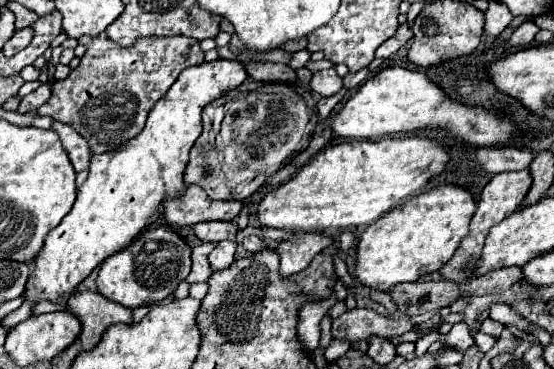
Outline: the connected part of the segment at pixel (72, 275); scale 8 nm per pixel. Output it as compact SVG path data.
M218 59L188 67L168 93L152 107L146 127L140 135L118 149L94 155L88 179L78 187L78 197L64 221L54 227L38 251L24 301L58 303L62 295L72 295L104 259L126 249L146 227L156 223L162 213L162 201L174 199L186 191L184 169L194 141L202 133L200 113L204 105L236 89L246 79L240 61Z

